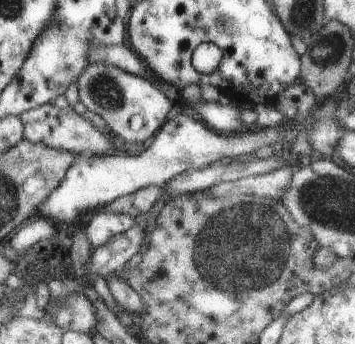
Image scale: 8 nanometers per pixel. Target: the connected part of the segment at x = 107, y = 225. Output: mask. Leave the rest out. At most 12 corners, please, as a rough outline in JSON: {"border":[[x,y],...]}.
{"border":[[99,210],[85,230],[94,248],[133,224],[130,216]]}

